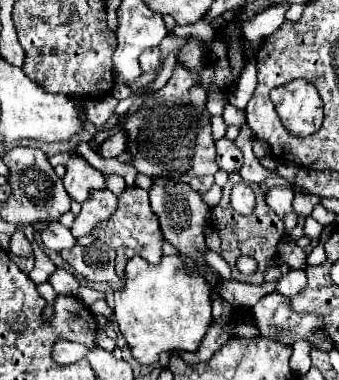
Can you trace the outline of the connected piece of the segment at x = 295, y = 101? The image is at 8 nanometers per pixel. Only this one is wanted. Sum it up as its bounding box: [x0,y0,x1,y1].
[272,79,322,137]

